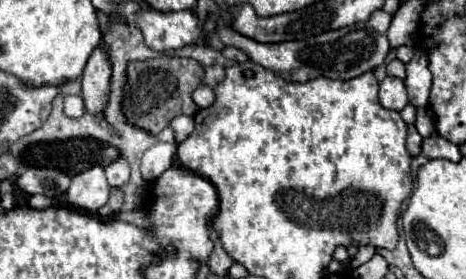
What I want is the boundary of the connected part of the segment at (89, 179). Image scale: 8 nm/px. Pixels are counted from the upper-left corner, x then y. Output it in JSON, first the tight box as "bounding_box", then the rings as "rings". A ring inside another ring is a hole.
{"bounding_box":[67,166,111,212],"rings":[[[93,166],[71,180],[67,190],[67,202],[85,212],[97,212],[107,204],[111,188],[105,180],[105,172],[101,166]]]}

